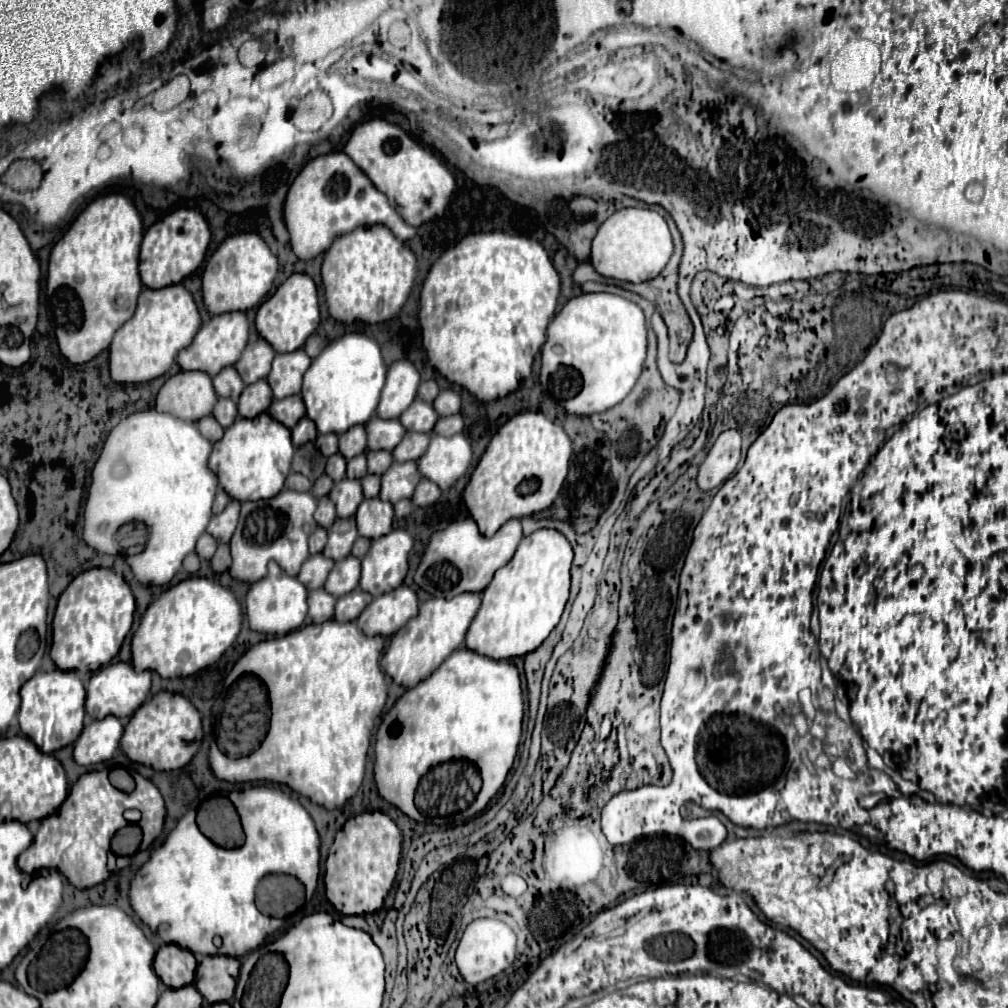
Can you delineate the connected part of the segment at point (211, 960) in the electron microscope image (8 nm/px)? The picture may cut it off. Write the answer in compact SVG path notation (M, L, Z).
M203 956L195 976L195 988L209 1004L227 1002L239 976L239 960L231 956Z

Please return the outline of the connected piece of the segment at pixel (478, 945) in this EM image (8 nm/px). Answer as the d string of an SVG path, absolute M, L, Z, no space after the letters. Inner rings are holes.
M491 918L473 920L465 928L465 932L459 940L457 952L455 952L455 962L457 962L457 968L463 976L463 980L467 984L481 984L493 976L501 974L515 962L515 946L517 946L517 936L507 924L503 924L499 920L491 920Z

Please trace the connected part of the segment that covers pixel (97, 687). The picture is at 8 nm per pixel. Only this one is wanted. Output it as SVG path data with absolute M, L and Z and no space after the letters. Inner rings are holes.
M117 662L117 664L109 664L105 668L101 668L99 672L95 672L89 680L87 686L87 700L85 700L85 708L87 714L95 720L103 720L105 716L113 714L117 718L127 718L131 716L147 698L151 688L151 672L135 672L131 664L125 662Z

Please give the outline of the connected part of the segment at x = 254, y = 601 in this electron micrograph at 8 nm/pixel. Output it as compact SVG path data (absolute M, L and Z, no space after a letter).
M269 562L269 574L263 580L251 584L245 604L247 604L249 626L253 630L263 632L263 634L283 636L283 634L289 634L291 630L297 630L305 622L307 590L295 576L289 576L275 562Z

